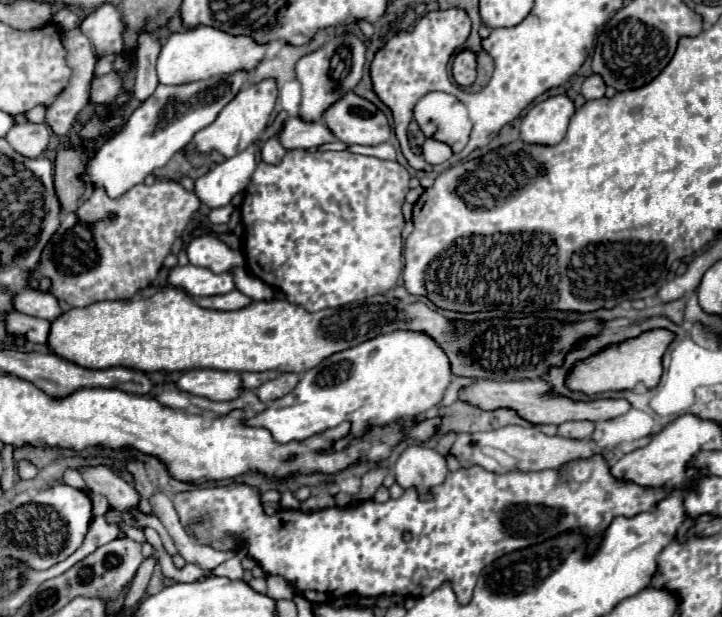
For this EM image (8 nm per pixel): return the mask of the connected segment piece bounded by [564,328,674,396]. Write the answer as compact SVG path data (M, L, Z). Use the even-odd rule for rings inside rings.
M654 328L646 330L636 338L622 340L618 344L610 344L598 354L592 354L584 360L578 360L568 376L566 376L566 388L572 392L584 392L588 396L600 394L600 392L620 392L620 390L632 390L636 384L644 384L646 388L656 388L662 378L662 356L668 350L668 346L674 340L674 332L666 328Z

